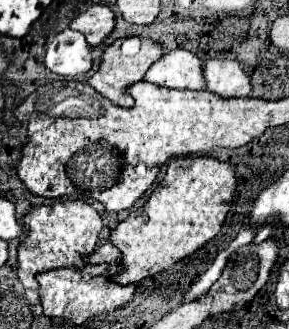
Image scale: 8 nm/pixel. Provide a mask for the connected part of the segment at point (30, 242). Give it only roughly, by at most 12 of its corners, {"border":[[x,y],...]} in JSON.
{"border":[[83,200],[31,208],[19,280],[81,268],[103,228]]}

